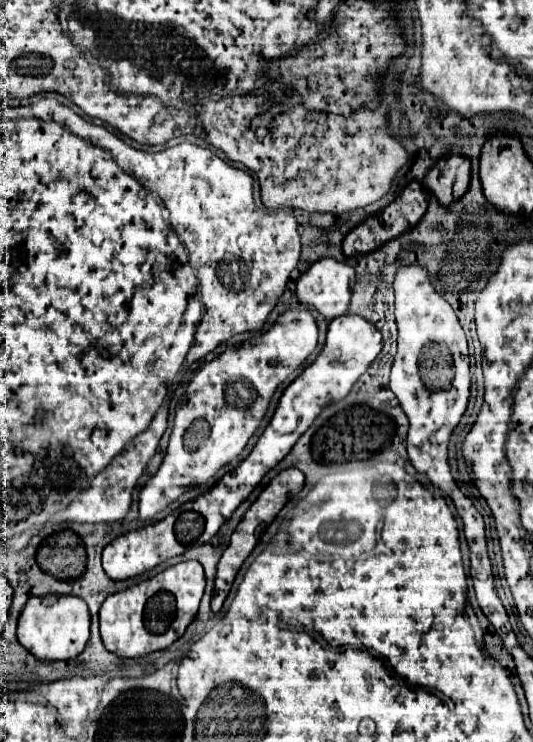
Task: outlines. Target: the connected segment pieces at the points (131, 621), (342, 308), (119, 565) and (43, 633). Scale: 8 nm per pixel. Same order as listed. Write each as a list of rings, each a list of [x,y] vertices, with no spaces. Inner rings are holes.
[[[189,560],[175,564],[141,584],[111,594],[99,610],[99,630],[105,648],[121,658],[139,658],[171,646],[193,622],[199,610],[203,588],[203,566]]]
[[[321,258],[297,280],[297,300],[333,320],[347,314],[353,284],[355,270],[349,264]]]
[[[171,514],[165,520],[159,520],[151,526],[133,530],[129,534],[123,534],[117,540],[113,540],[111,544],[107,544],[105,550],[103,550],[103,570],[105,570],[105,574],[113,580],[127,580],[127,578],[133,578],[133,576],[139,576],[143,572],[151,570],[153,566],[157,566],[157,564],[161,564],[161,562],[177,556],[177,554],[183,554],[185,546],[175,538],[175,532],[173,532],[175,522],[177,522],[177,516]]]
[[[73,596],[29,598],[19,616],[17,638],[39,660],[73,660],[89,640],[89,610]]]

